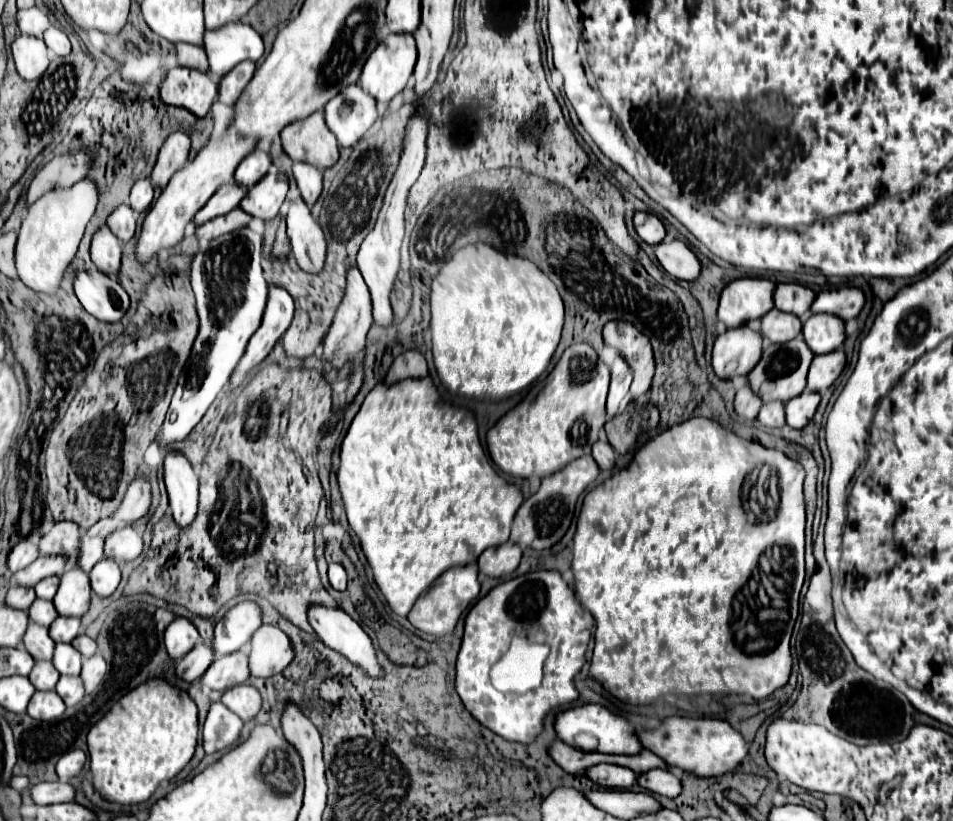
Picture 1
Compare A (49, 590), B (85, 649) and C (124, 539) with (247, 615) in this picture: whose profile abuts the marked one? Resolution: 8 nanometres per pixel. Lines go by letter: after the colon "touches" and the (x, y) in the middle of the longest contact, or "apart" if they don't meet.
A: apart
B: apart
C: apart

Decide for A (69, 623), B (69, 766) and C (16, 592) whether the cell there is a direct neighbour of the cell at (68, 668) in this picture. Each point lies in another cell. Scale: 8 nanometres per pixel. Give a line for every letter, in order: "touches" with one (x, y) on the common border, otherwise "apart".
A: touches (63, 642)
B: apart
C: apart

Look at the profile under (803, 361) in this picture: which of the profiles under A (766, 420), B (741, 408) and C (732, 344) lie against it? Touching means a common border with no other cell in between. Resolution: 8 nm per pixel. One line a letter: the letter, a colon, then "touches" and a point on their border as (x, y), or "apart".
A: touches (775, 400)
B: touches (754, 393)
C: touches (759, 360)

